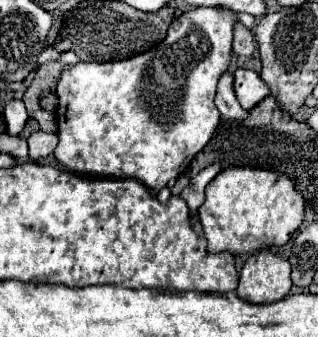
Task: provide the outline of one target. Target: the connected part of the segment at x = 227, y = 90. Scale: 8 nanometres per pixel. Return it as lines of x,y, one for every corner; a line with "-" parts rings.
224,74
218,82
218,94
216,94
216,106
222,114
222,120
244,120
248,118
248,112
240,108
236,94
234,94
234,76

